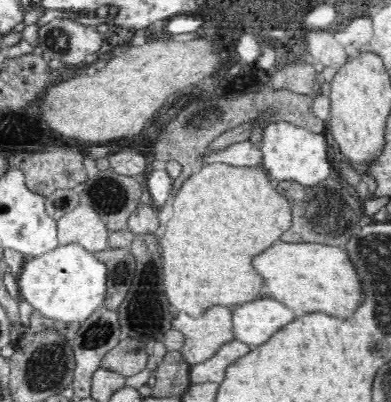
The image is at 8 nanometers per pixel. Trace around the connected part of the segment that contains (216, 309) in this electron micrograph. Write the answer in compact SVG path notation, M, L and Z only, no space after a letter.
M222 306L206 307L196 317L190 313L180 313L178 319L172 323L172 327L176 331L184 333L184 347L180 351L184 351L185 361L188 365L208 359L220 344L230 338L236 338L231 331L230 311L227 308Z

